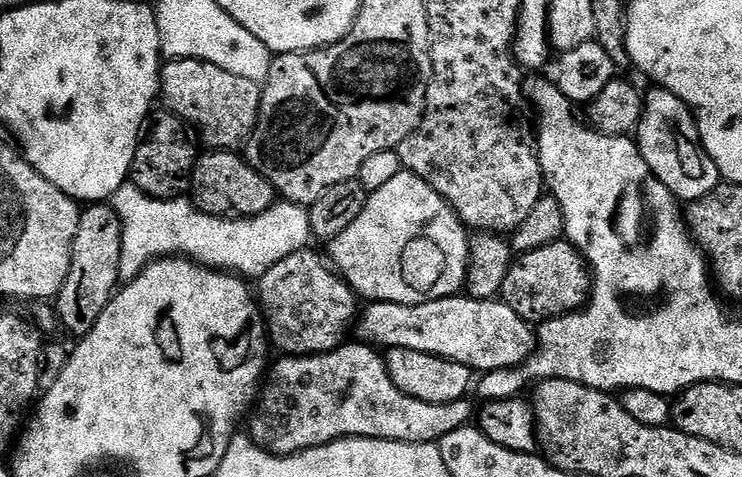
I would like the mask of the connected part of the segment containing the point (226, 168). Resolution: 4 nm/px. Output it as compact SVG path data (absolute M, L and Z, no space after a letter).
M208 150L205 153L197 159L190 181L190 199L201 212L223 220L251 220L277 203L271 182L254 170L243 155L232 150Z

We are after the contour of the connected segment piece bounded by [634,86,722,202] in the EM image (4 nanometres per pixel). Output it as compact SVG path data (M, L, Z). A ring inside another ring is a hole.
M659 86L649 87L649 92L643 97L643 112L640 116L640 123L635 129L634 136L640 145L640 153L650 166L650 170L660 179L662 186L672 191L672 195L680 202L691 202L701 200L706 194L710 194L722 183L722 177L718 166L710 158L710 154L700 143L700 131L696 128L696 117L692 110L684 104L684 101L677 98L672 92Z

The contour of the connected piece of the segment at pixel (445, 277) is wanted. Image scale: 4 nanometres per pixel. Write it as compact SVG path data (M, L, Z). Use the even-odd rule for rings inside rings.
M401 170L396 177L392 178L390 182L386 182L380 189L367 193L367 200L363 210L350 226L347 226L340 234L330 240L327 245L329 246L327 255L330 257L333 269L339 273L345 283L352 287L352 291L356 293L357 297L364 299L365 296L365 301L368 302L381 300L382 302L394 302L395 304L425 304L431 300L441 300L447 296L457 295L463 289L464 275L468 269L469 239L469 229L456 217L456 211L425 180L418 178L416 173Z

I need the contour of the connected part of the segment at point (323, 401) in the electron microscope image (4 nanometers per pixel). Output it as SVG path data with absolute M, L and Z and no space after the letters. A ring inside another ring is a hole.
M363 342L348 343L341 343L339 348L313 356L281 355L280 361L267 369L266 379L250 412L252 421L246 428L247 435L259 448L275 456L292 456L295 452L305 452L349 438L393 440L399 444L436 444L459 433L456 431L471 416L473 419L477 415L477 405L472 405L468 398L454 402L422 402L422 398L402 394L402 390L394 386L388 367L375 347Z

